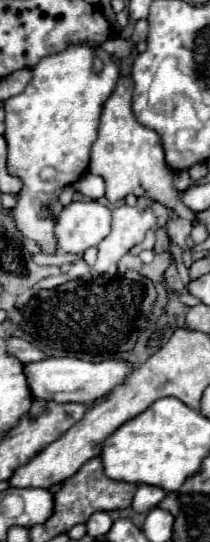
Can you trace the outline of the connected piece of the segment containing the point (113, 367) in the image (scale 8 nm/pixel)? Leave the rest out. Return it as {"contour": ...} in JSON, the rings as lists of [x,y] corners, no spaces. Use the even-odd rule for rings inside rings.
{"contour":[[[47,358],[43,362],[25,364],[25,376],[35,398],[53,400],[53,402],[95,402],[107,396],[113,388],[123,384],[123,380],[133,372],[133,364],[127,360],[103,360],[87,362],[79,358]]]}

